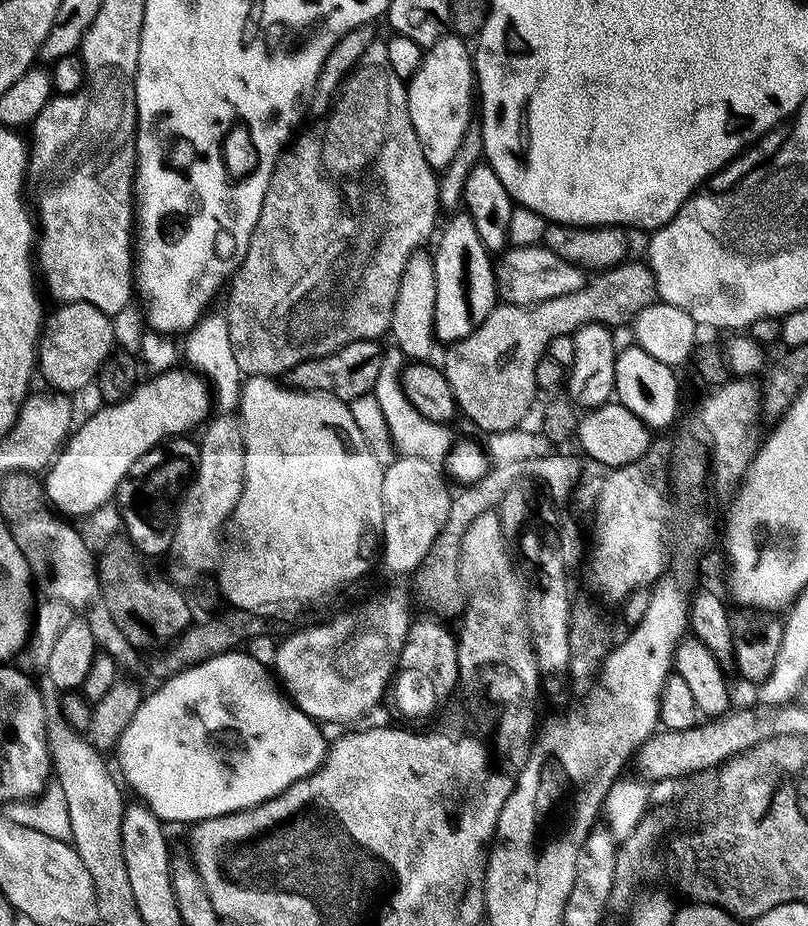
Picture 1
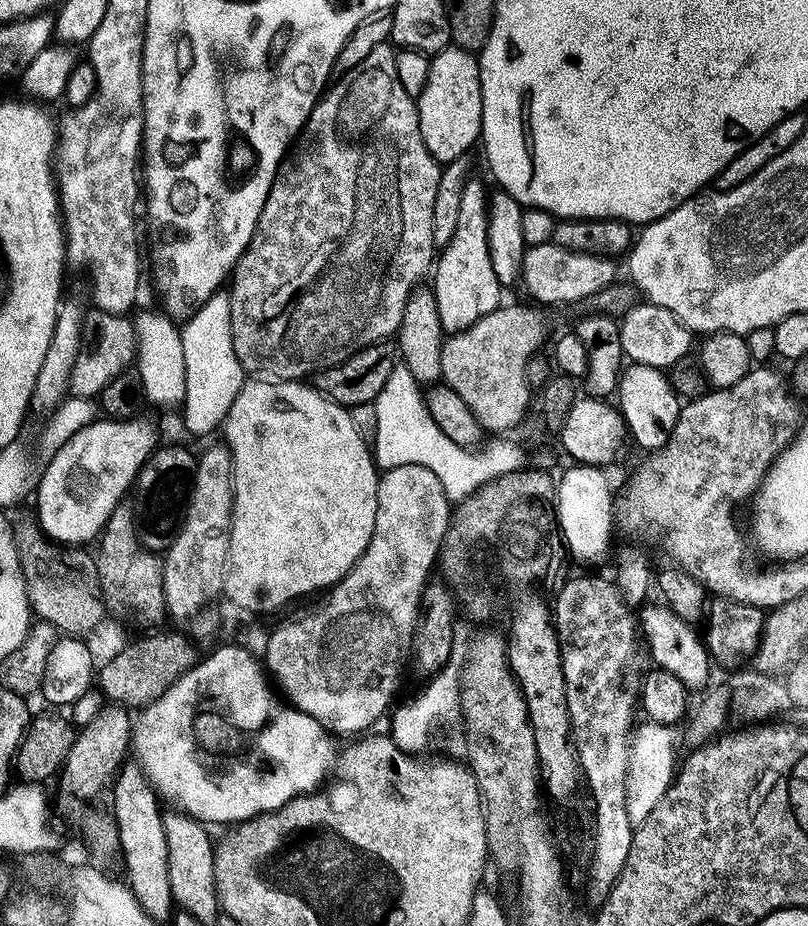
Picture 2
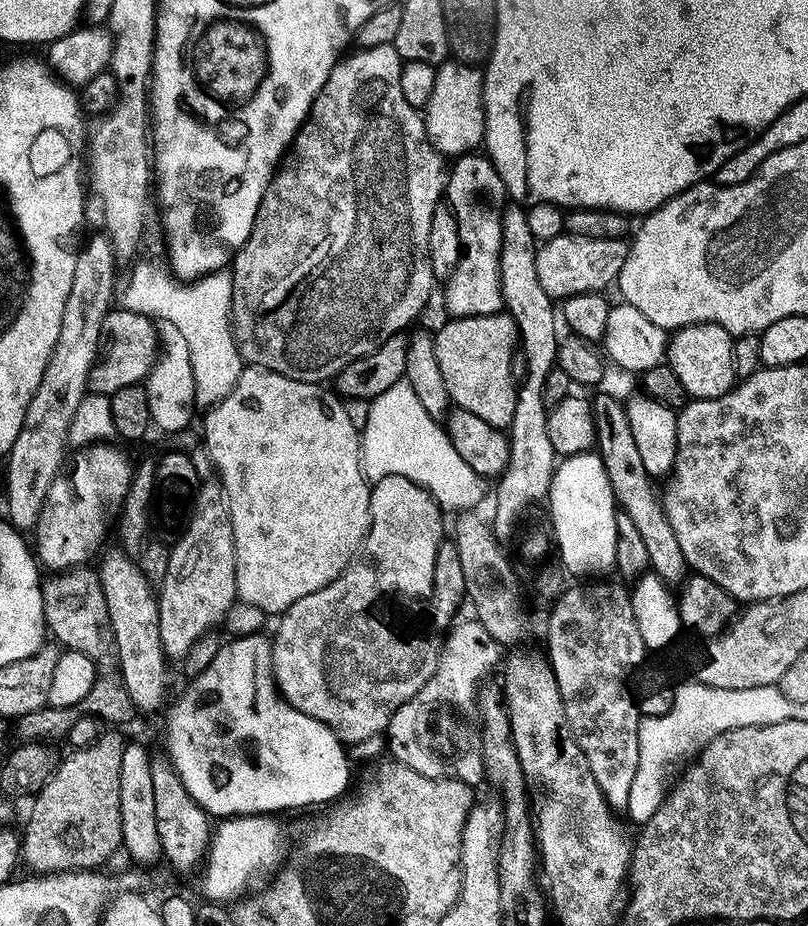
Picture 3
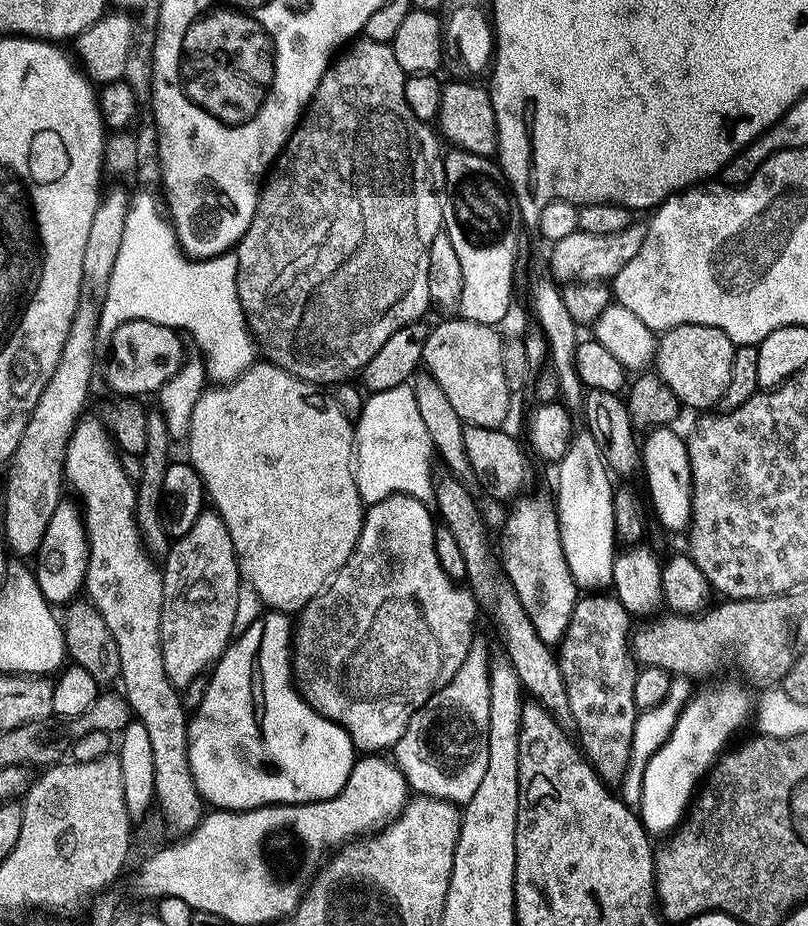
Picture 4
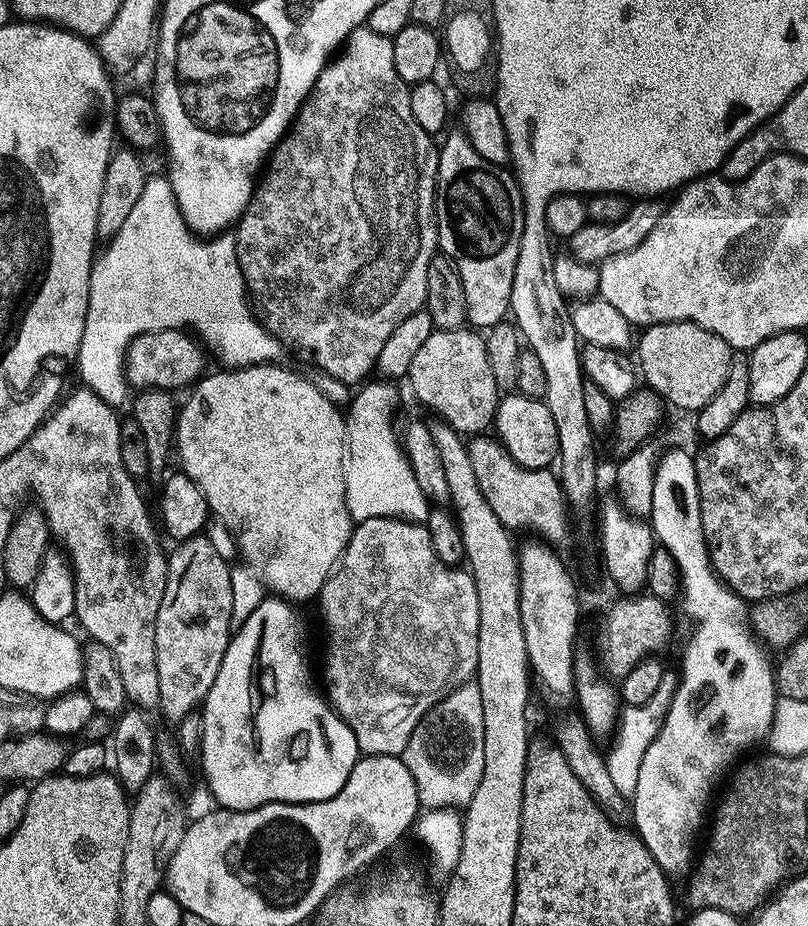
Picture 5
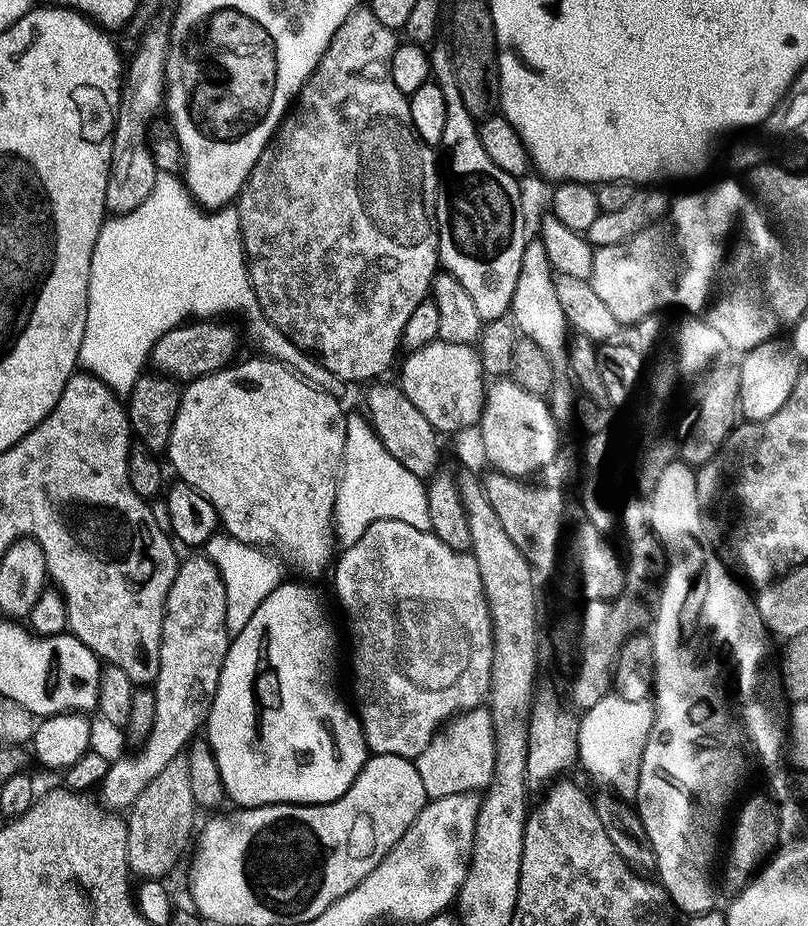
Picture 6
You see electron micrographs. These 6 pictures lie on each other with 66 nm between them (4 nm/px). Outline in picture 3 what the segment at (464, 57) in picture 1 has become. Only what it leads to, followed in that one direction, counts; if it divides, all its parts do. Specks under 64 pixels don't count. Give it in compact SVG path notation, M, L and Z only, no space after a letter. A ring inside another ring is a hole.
M449 58L439 65L430 102L422 109L426 134L445 158L472 154L484 142L484 73L471 63Z

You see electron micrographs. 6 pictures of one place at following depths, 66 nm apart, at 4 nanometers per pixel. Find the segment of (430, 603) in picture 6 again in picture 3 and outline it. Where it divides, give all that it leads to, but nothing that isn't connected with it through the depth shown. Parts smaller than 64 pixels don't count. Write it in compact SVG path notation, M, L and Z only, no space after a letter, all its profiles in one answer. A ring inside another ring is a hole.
M387 476L375 481L371 485L372 497L370 498L370 514L372 521L368 527L368 532L364 535L364 542L360 545L358 555L352 563L344 569L344 573L334 582L322 586L322 590L314 590L314 594L306 594L306 598L298 598L279 617L280 625L276 628L276 636L271 637L272 642L272 675L276 678L276 686L284 701L290 706L294 706L302 714L322 722L336 733L336 737L345 745L360 744L363 740L368 740L371 736L380 735L387 729L388 724L394 716L394 712L410 700L435 673L441 657L441 643L439 639L424 636L424 632L416 623L420 620L420 615L425 615L426 601L432 594L432 583L434 582L434 560L441 541L445 539L444 520L440 517L442 508L437 503L435 497L420 484L405 476Z

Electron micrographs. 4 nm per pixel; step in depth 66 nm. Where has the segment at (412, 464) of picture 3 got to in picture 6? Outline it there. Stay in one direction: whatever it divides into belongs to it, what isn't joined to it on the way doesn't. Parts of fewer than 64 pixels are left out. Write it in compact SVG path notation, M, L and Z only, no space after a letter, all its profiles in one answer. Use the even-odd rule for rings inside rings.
M363 415L347 417L344 462L336 486L336 501L332 511L334 536L341 545L358 542L368 524L376 520L394 518L398 522L410 522L418 530L429 530L425 481L406 470L398 459L386 450L372 425Z

